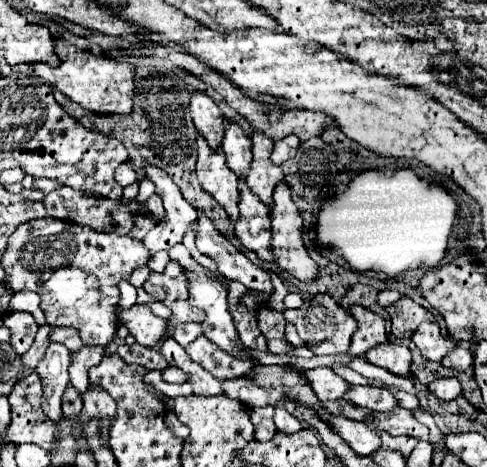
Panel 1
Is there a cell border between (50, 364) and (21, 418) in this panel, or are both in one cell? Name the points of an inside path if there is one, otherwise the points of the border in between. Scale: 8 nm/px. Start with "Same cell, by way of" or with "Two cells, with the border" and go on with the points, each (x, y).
Two cells, with the border (35, 371), (39, 374), (43, 386), (43, 405), (41, 407), (44, 409), (44, 414), (50, 420), (58, 423)

